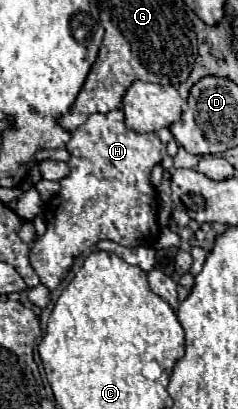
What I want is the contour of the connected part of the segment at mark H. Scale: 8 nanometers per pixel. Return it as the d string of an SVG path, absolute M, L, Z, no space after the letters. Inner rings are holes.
M113 109L105 115L101 113L89 115L87 121L79 125L75 133L71 133L67 151L71 153L69 175L59 181L61 191L49 203L45 203L47 231L45 235L35 239L29 253L31 267L37 271L41 283L51 291L69 273L73 259L81 255L85 249L93 247L97 241L111 239L125 247L135 247L139 243L145 243L145 247L153 247L161 231L157 223L157 211L159 211L157 193L155 187L149 183L149 173L153 165L157 165L165 155L165 145L161 143L157 133L131 131L123 121L123 113L119 109Z

